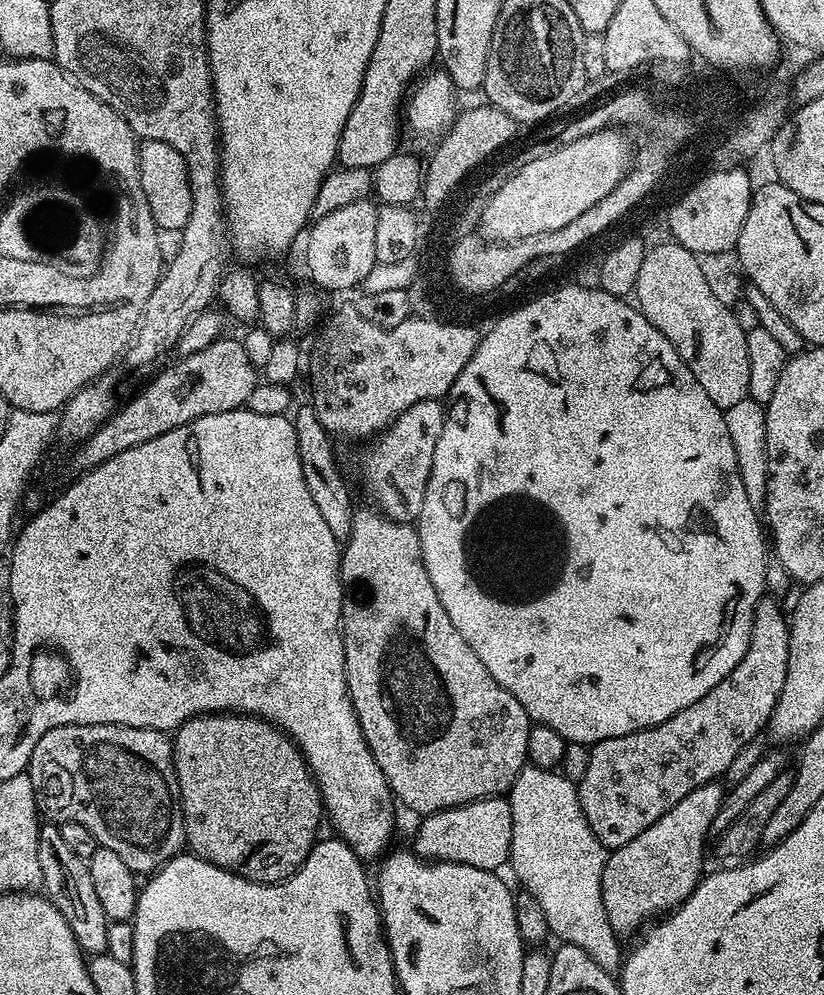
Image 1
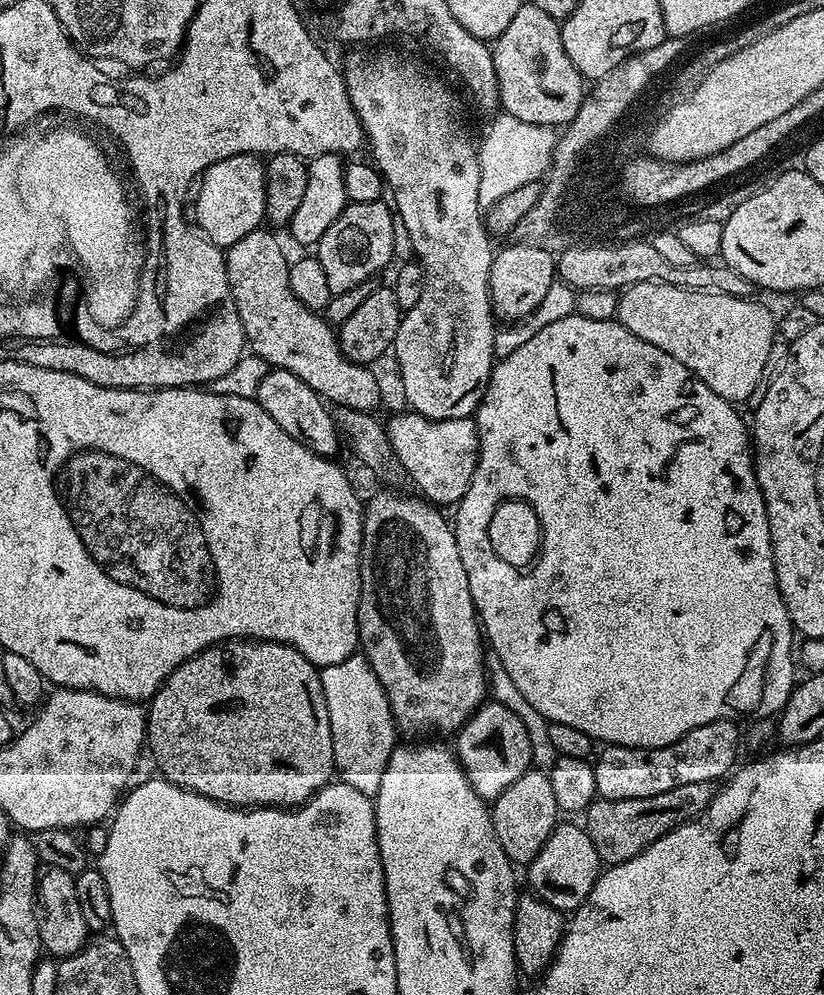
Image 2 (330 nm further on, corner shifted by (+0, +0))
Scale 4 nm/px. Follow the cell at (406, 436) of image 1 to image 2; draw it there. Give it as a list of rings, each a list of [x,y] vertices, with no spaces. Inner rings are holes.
[[[411,410],[403,411],[386,420],[392,454],[403,475],[409,476],[416,483],[415,491],[433,505],[459,504],[470,486],[470,478],[474,478],[480,453],[480,439],[475,419],[467,416],[431,420],[430,417]]]

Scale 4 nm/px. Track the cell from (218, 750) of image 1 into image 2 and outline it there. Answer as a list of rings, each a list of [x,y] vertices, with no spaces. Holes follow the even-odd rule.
[[[237,638],[204,648],[196,656],[182,662],[164,680],[163,686],[146,704],[146,748],[160,767],[159,775],[179,788],[202,794],[206,798],[226,804],[229,808],[299,808],[318,790],[334,780],[334,742],[330,734],[330,714],[326,710],[326,694],[322,690],[320,669],[306,659],[294,646],[279,644],[277,640],[249,640]]]

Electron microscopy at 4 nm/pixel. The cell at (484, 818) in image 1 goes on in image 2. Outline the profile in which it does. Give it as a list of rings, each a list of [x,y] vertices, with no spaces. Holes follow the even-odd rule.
[[[485,702],[476,713],[455,733],[454,751],[460,767],[464,769],[470,786],[485,802],[491,802],[526,774],[533,767],[530,734],[522,726],[522,718],[506,706],[495,702]]]

